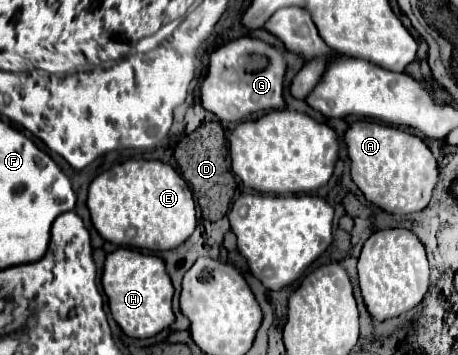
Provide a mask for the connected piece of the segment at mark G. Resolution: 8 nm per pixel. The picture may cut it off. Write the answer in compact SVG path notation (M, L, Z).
M247 36L231 40L209 54L207 76L201 84L201 106L223 122L241 122L253 112L285 108L283 76L285 62L281 48Z

